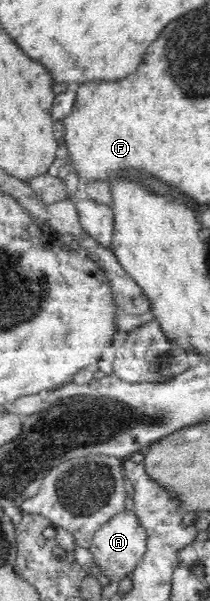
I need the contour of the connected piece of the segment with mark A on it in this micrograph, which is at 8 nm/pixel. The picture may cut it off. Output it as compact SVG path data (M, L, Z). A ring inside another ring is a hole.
M122 510L114 517L111 517L93 537L89 551L95 556L96 562L100 564L102 572L112 581L120 581L128 575L135 565L144 558L147 551L148 534L142 526L136 512Z

